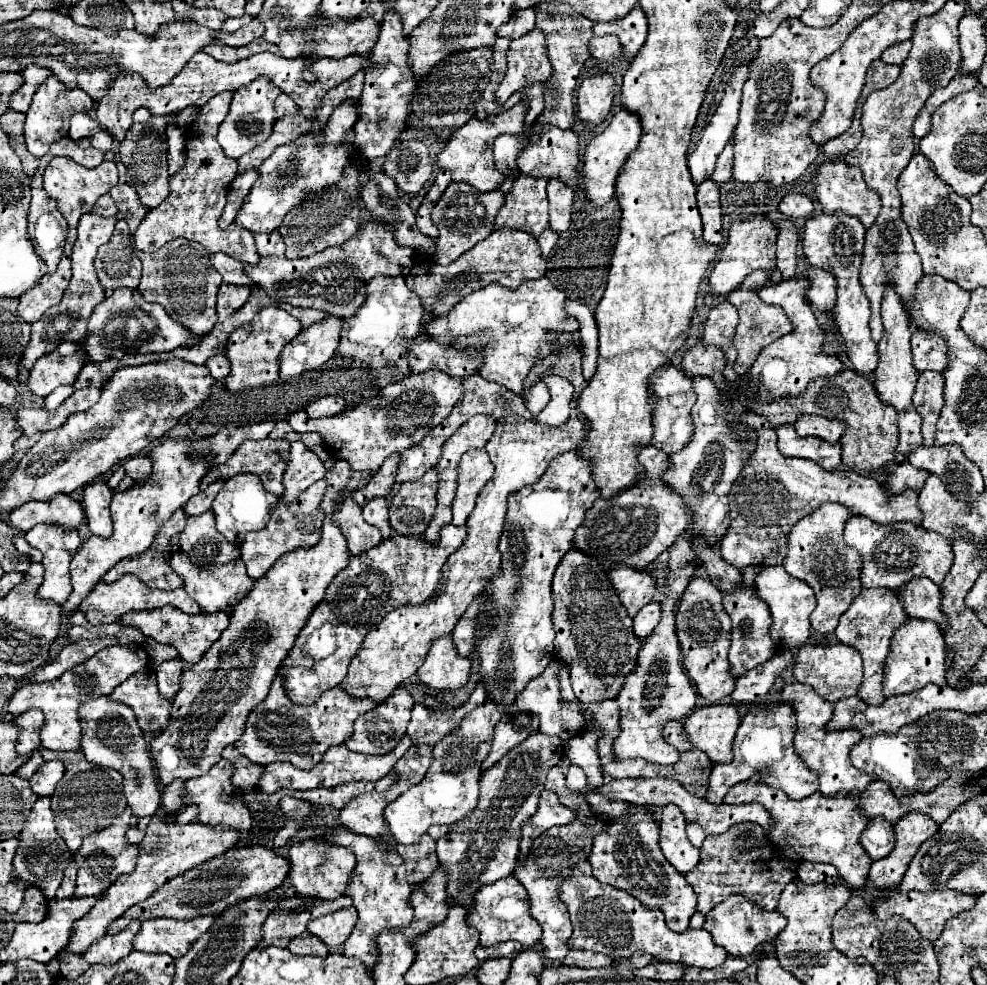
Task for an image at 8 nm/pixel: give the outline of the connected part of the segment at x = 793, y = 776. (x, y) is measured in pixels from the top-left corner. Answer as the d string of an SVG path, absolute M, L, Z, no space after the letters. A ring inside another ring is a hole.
M774 703L768 709L752 709L740 723L734 737L734 759L732 763L718 763L712 767L706 801L720 805L728 789L736 783L748 781L756 773L764 785L782 789L790 799L804 799L818 789L818 773L808 769L802 759L794 753L794 711L786 703Z

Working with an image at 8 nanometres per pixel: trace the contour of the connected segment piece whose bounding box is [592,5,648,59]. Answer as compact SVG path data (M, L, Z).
M636 5L626 17L620 17L618 21L594 23L592 31L594 31L594 35L600 35L600 33L616 35L620 39L620 43L622 43L624 55L632 59L646 41L648 21L646 21L646 15L642 13L642 9Z

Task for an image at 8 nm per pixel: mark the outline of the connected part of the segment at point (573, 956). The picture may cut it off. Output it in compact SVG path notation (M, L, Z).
M570 951L566 955L566 959L562 959L562 965L570 965L570 967L582 967L582 969L596 969L596 967L606 967L610 965L614 959L608 955L600 955L600 953L590 953L590 951Z

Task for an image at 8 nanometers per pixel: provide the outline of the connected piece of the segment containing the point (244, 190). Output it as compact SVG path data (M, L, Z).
M246 169L246 171L238 173L236 179L230 183L228 193L226 193L226 207L224 207L224 213L220 215L220 227L222 229L226 229L234 221L240 205L244 203L246 195L250 193L250 187L256 181L256 177L258 177L256 169Z

